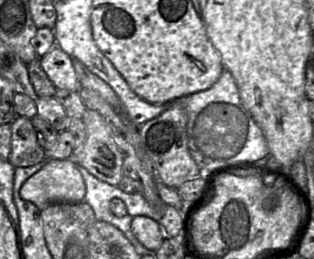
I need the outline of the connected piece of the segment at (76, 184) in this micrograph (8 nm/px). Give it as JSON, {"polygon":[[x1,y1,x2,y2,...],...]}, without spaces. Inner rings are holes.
{"polygon":[[47,159,43,167,28,178,20,189,21,197,32,202,40,211,53,203,82,202,85,194,85,182,72,159]]}

